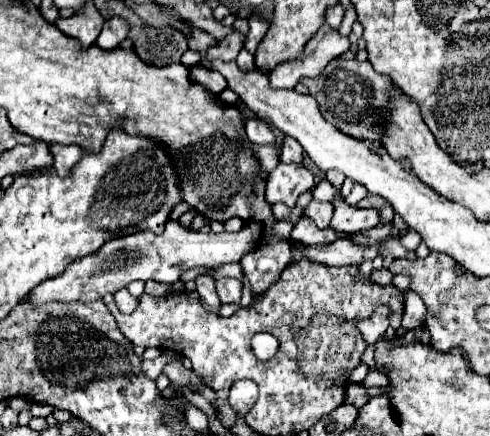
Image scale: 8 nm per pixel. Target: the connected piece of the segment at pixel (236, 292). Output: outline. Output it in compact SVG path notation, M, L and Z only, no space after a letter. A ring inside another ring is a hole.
M221 278L215 281L215 285L221 304L233 304L241 300L241 280Z

